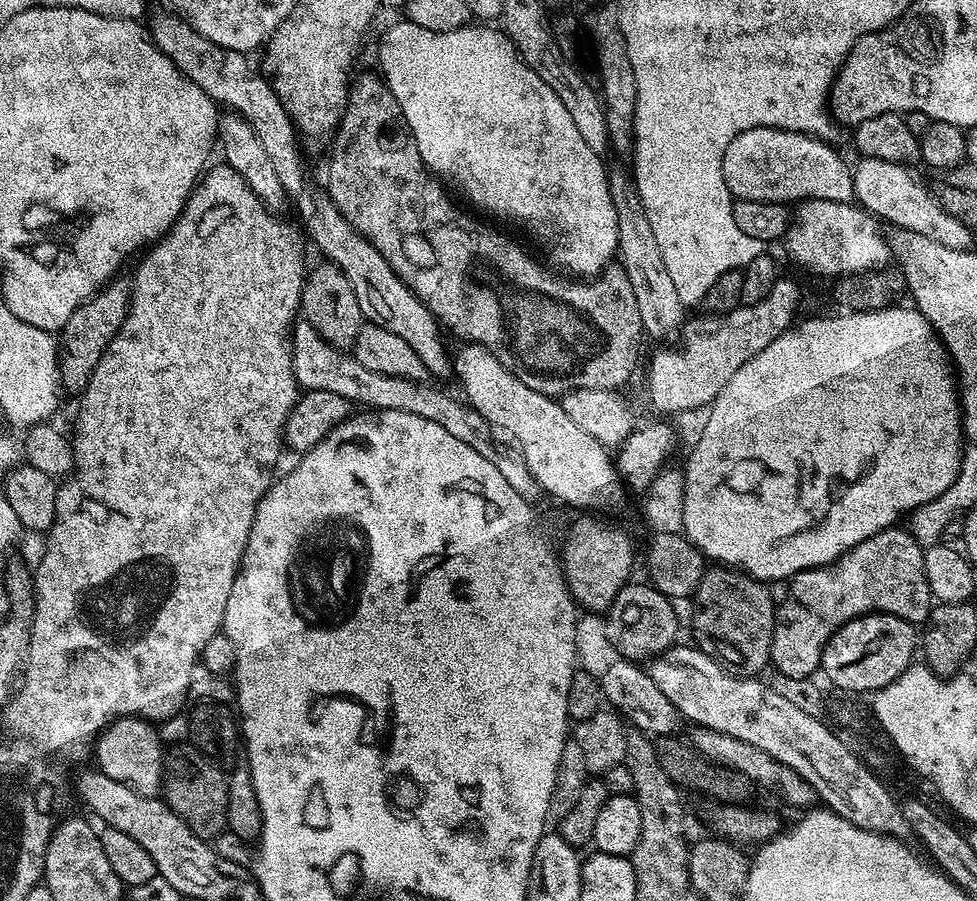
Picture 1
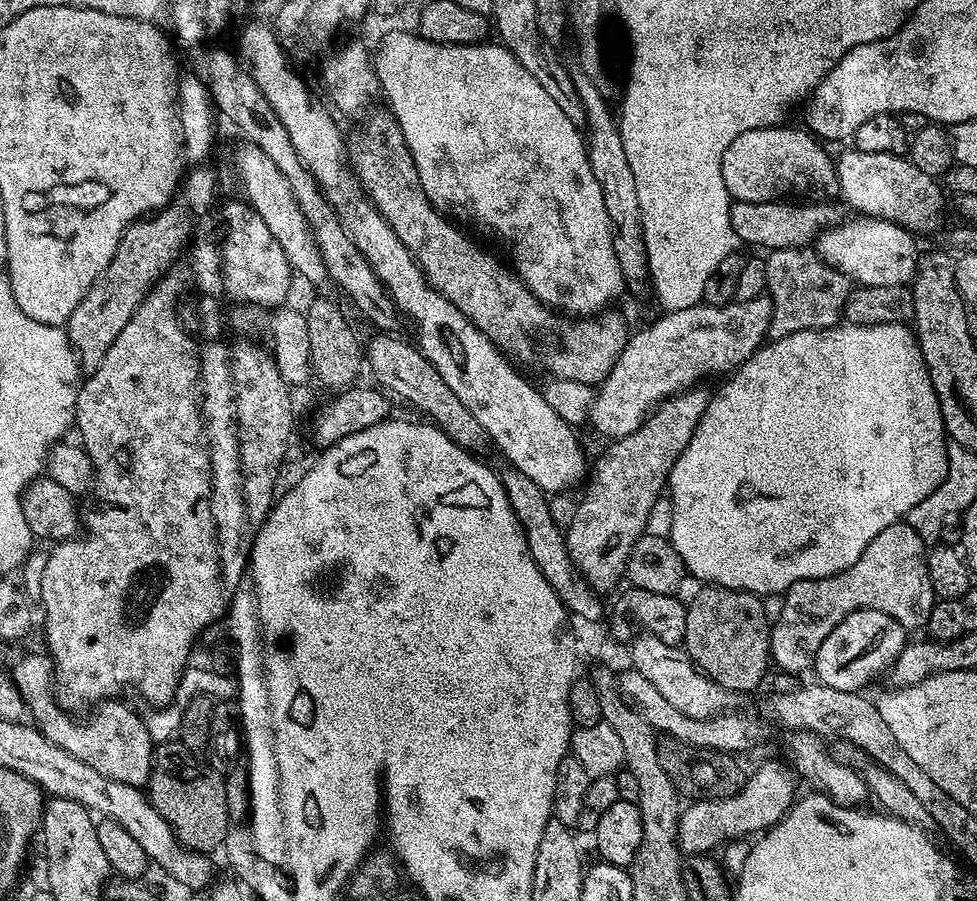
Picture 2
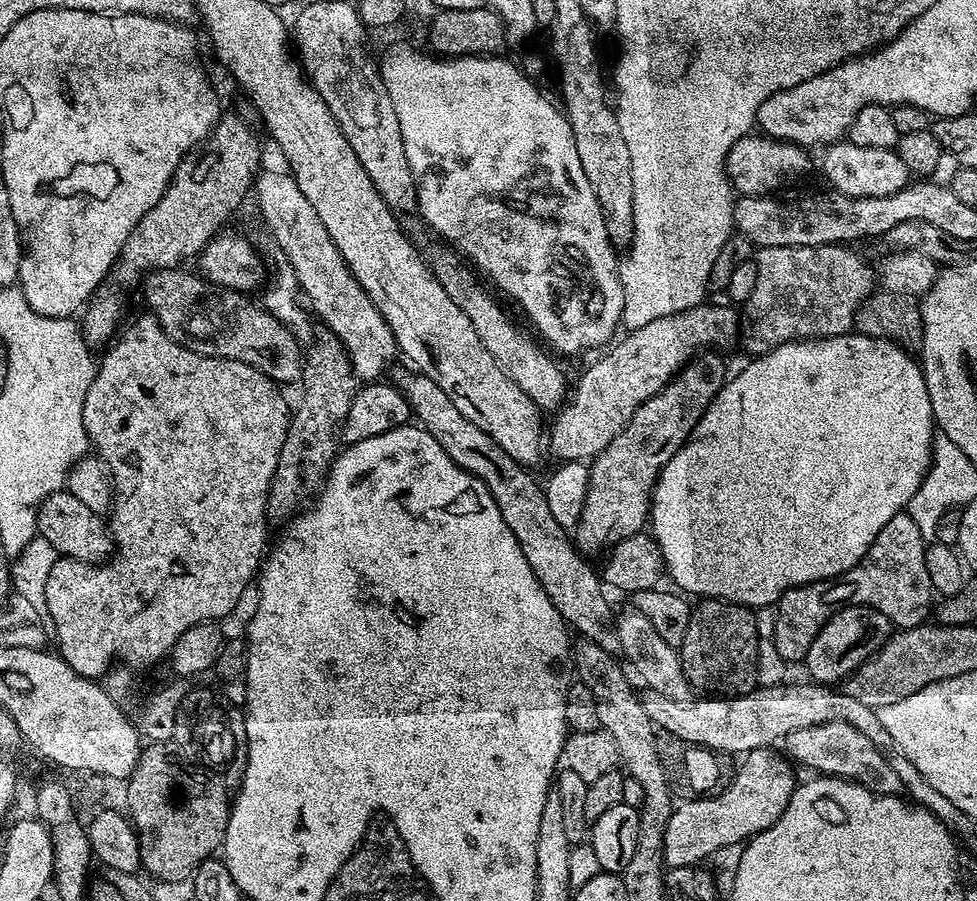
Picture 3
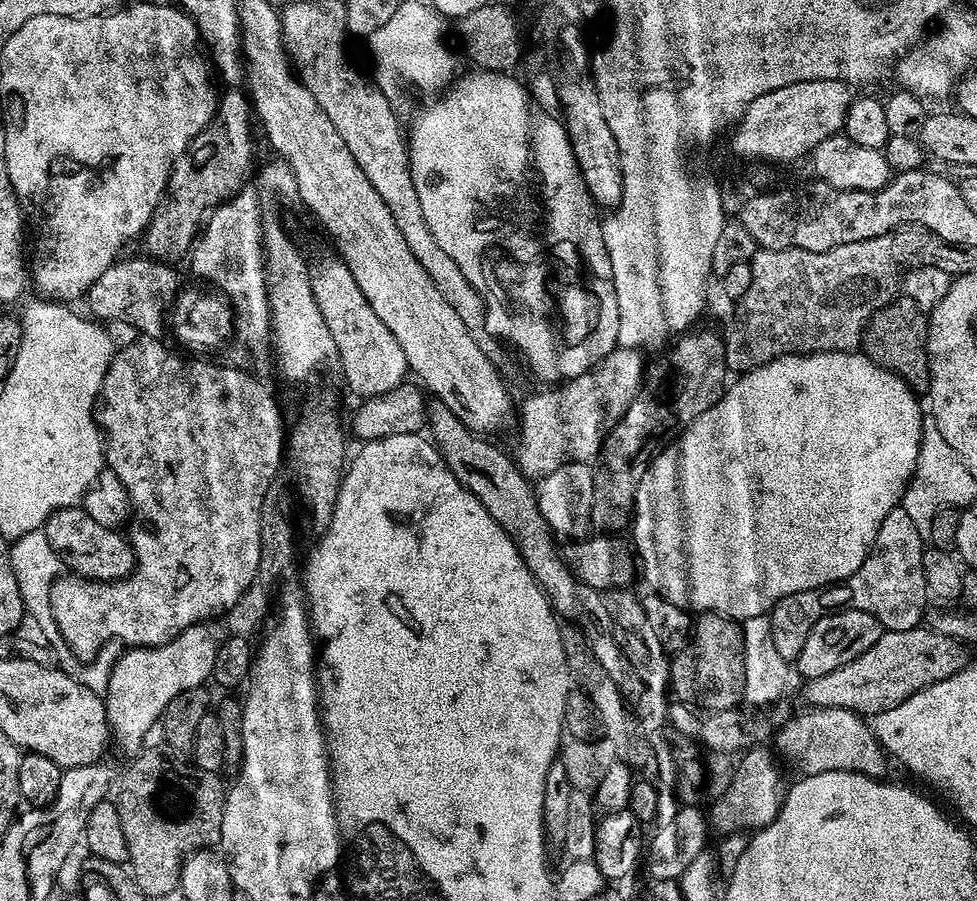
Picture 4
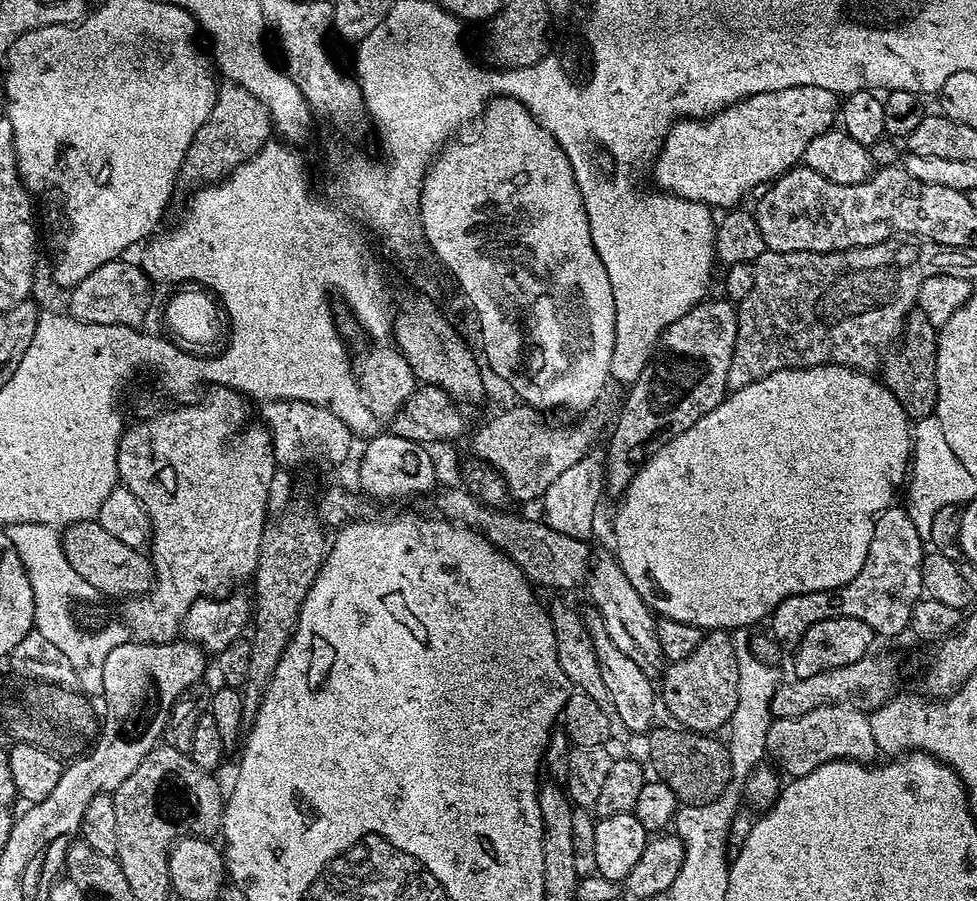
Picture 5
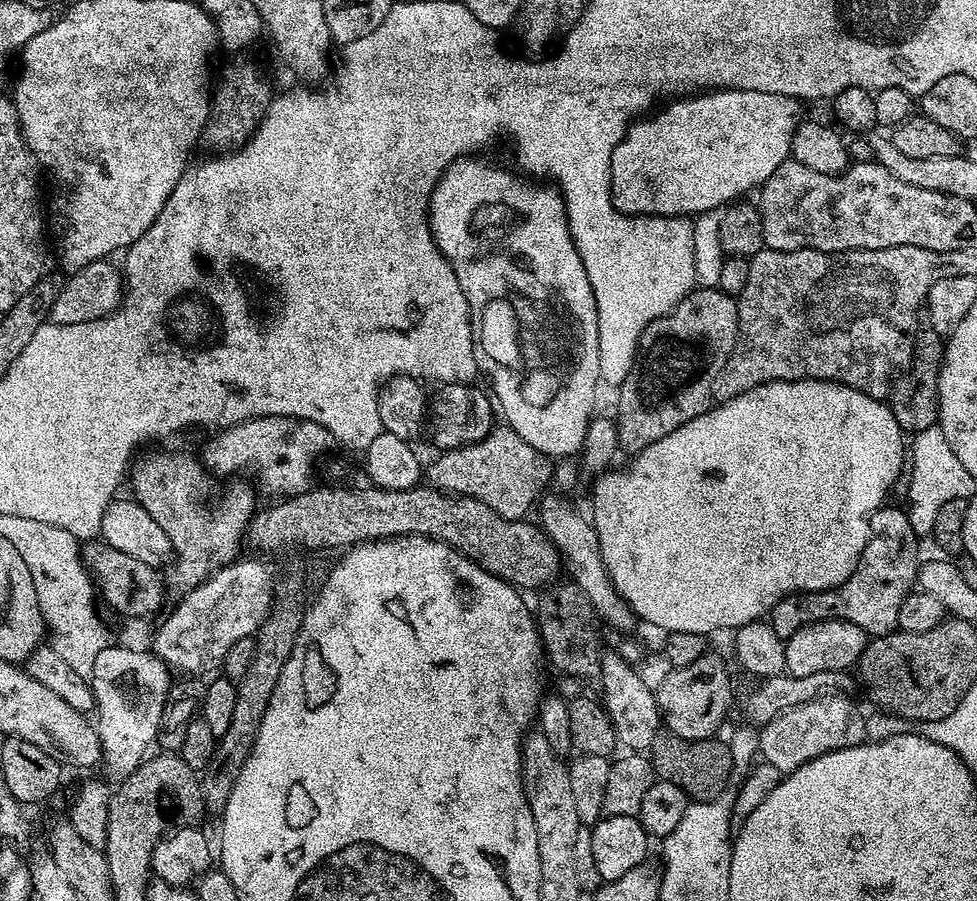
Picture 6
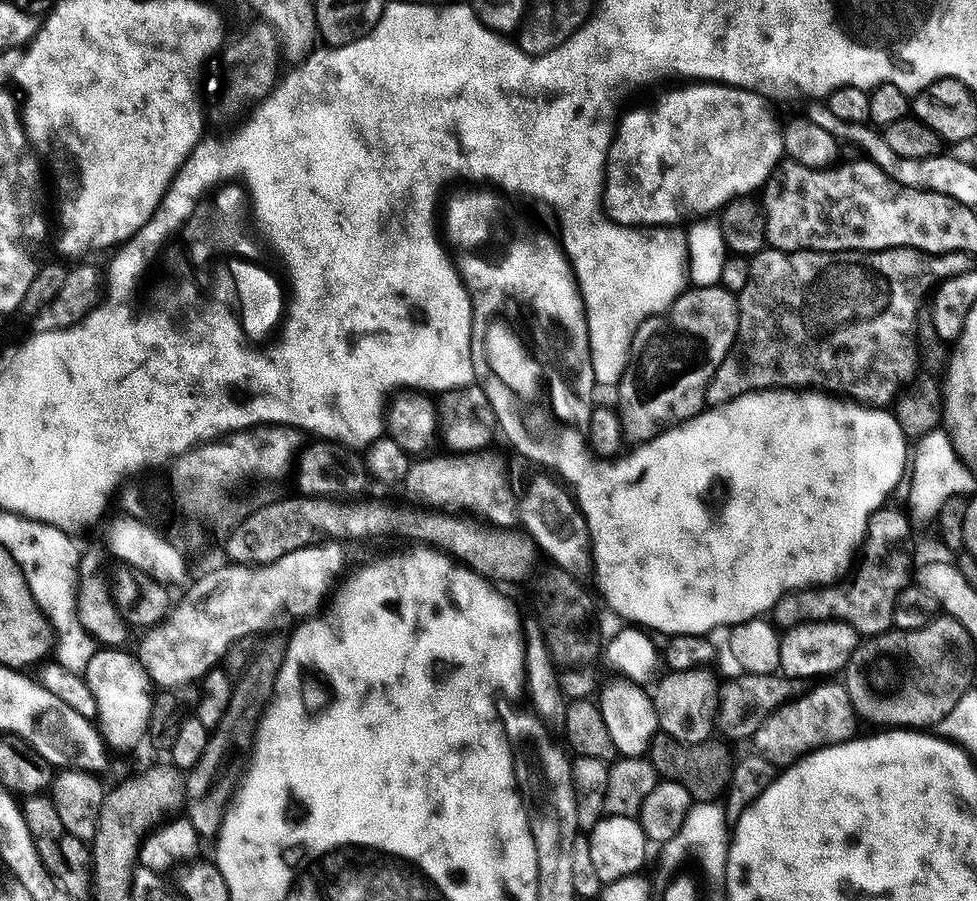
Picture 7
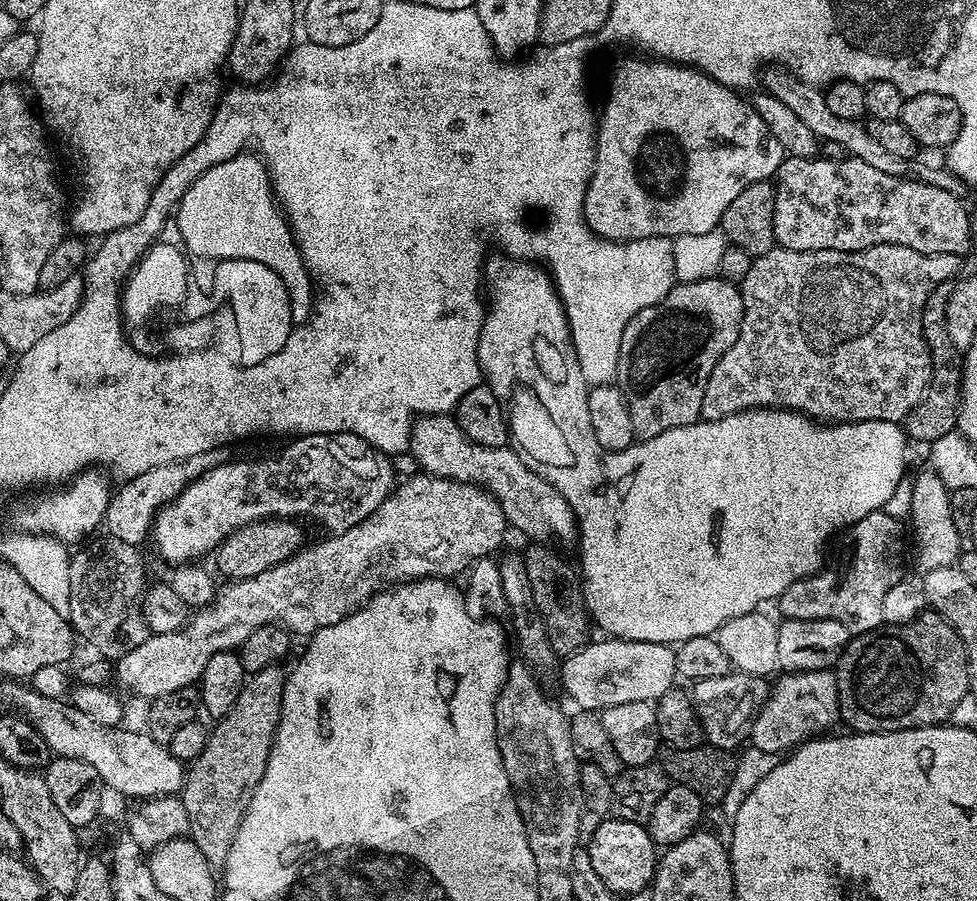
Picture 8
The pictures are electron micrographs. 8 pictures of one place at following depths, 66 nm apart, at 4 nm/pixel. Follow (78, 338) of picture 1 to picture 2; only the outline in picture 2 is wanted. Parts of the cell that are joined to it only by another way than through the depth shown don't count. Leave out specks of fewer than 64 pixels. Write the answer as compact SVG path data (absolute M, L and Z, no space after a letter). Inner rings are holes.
M196 166L189 171L176 195L172 197L171 204L167 204L159 212L135 220L126 229L118 242L118 250L114 250L114 258L110 258L110 266L106 266L94 286L90 286L82 302L74 306L74 314L70 314L66 331L70 346L75 350L85 373L98 371L102 358L106 358L106 350L110 350L118 334L122 334L126 322L134 318L134 310L138 310L153 285L167 273L164 271L179 258L180 251L189 247L194 236L192 219L196 212L204 212L217 203L216 187L220 180L214 169L204 167Z

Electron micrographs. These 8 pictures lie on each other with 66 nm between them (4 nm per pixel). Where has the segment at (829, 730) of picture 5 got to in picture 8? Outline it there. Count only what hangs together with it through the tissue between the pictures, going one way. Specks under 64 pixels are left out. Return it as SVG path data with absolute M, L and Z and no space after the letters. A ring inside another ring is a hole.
M832 670L823 672L789 672L781 675L777 684L771 685L766 702L760 708L759 714L752 720L750 744L758 750L791 753L802 744L808 743L825 735L827 728L832 728L840 720L840 703L838 702L838 682L836 673Z

